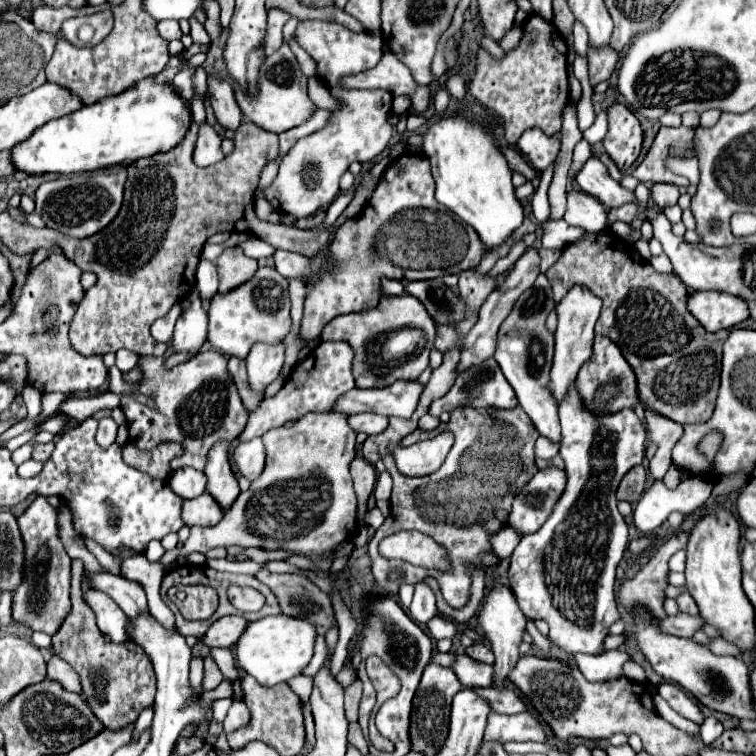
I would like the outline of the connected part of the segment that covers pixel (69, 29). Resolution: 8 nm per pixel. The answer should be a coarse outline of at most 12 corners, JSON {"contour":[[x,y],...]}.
{"contour":[[101,11],[67,19],[63,37],[77,47],[103,41],[113,13]]}

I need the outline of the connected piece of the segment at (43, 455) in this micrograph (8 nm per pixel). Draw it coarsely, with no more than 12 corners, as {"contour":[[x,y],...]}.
{"contour":[[43,443],[33,447],[35,461],[47,461],[55,443]]}

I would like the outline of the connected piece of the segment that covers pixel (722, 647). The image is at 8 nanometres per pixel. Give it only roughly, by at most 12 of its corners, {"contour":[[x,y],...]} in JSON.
{"contour":[[723,639],[707,645],[715,655],[741,657],[741,649]]}

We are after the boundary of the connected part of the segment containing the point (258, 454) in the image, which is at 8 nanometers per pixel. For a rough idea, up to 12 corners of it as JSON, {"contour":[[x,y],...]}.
{"contour":[[257,437],[239,443],[233,465],[255,481],[265,467],[265,447]]}

